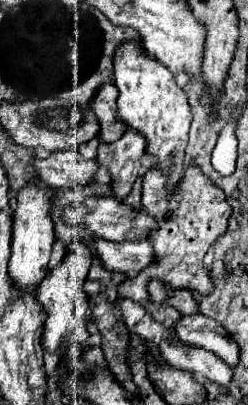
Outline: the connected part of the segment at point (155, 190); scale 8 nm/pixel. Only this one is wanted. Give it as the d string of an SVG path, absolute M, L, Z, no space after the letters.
M195 163L189 165L189 175L185 175L173 189L167 187L167 177L163 177L163 171L159 167L147 169L143 175L141 205L143 211L147 211L159 221L159 229L153 231L149 237L151 245L155 247L157 265L121 283L119 297L143 301L143 305L153 313L153 317L165 323L173 331L173 325L181 315L171 307L159 307L151 303L147 293L147 283L149 279L161 279L169 287L185 287L189 291L199 291L203 295L211 293L213 281L209 269L203 265L203 257L209 251L209 247L215 243L215 239L226 232L232 208L225 201L223 189L213 185L211 179Z

